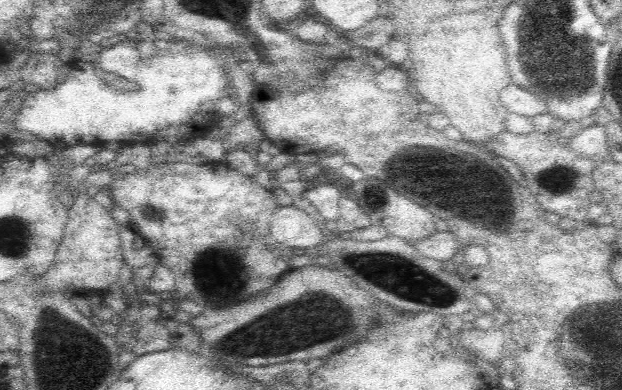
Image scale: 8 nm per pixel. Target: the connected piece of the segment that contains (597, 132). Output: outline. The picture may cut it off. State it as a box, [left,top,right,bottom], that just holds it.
[570,122,606,165]

